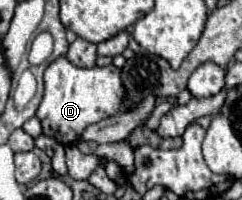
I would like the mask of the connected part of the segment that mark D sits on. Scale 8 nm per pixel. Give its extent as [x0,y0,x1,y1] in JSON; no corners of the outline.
[37,56,127,146]

